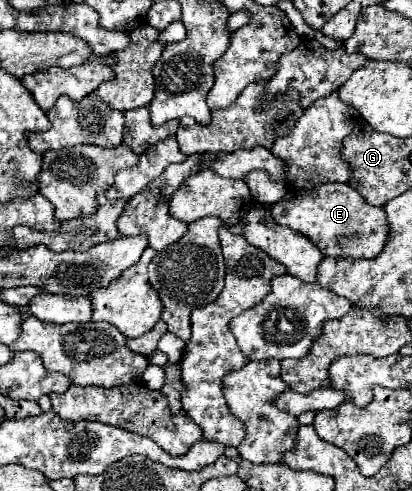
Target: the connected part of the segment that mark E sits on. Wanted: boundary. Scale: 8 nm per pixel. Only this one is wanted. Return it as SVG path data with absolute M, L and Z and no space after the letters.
M320 184L310 190L288 188L286 196L270 206L276 224L284 224L312 240L326 256L374 258L382 252L390 224L380 206L368 204L350 184Z

